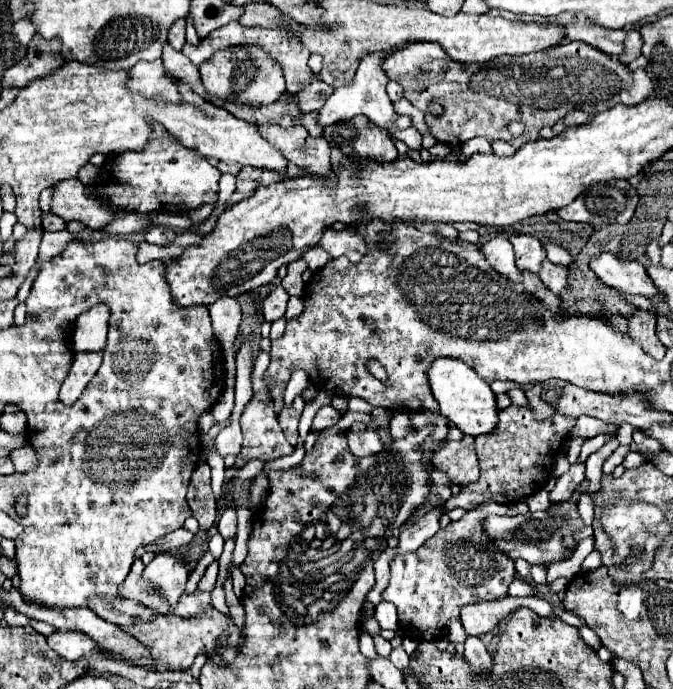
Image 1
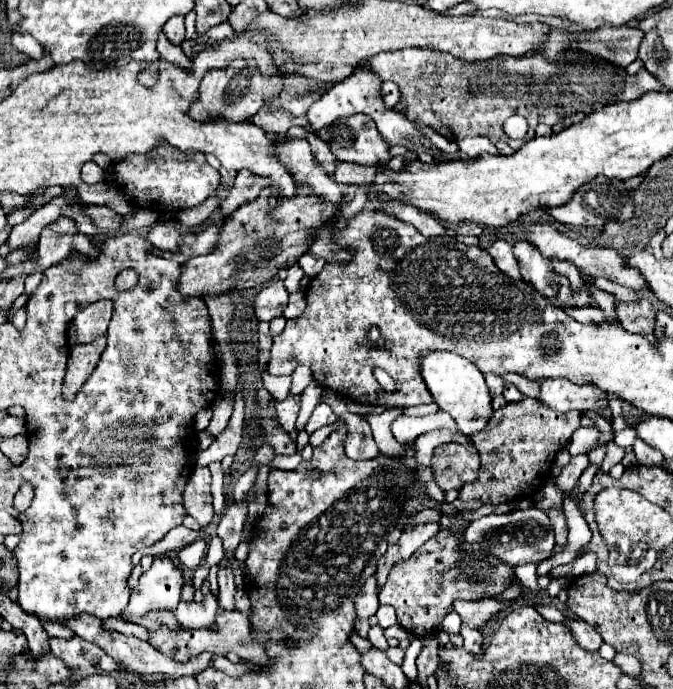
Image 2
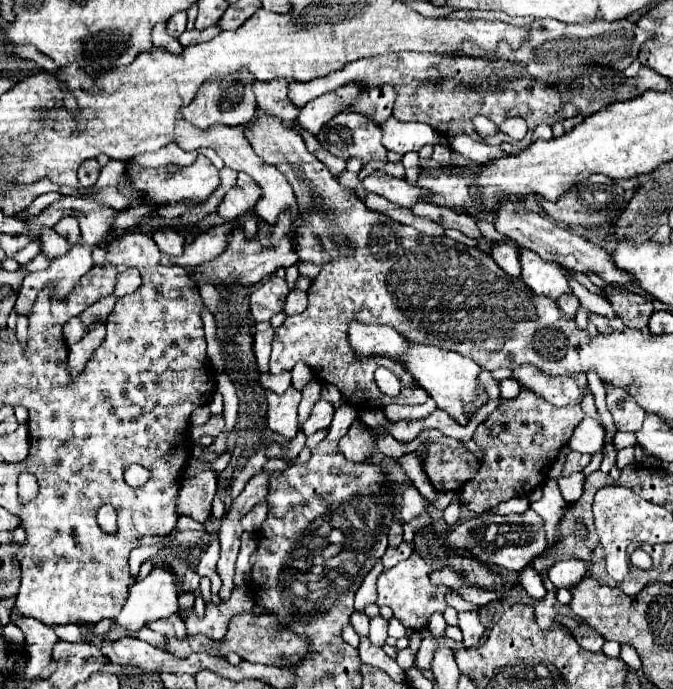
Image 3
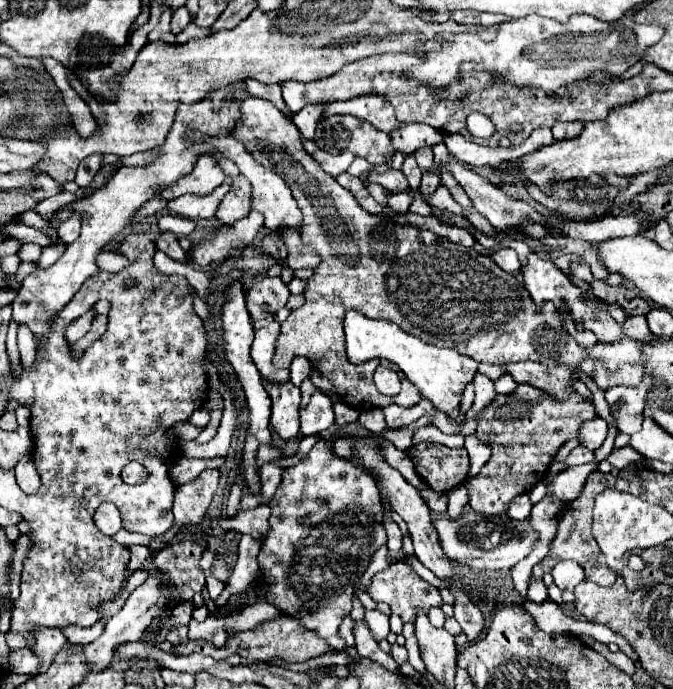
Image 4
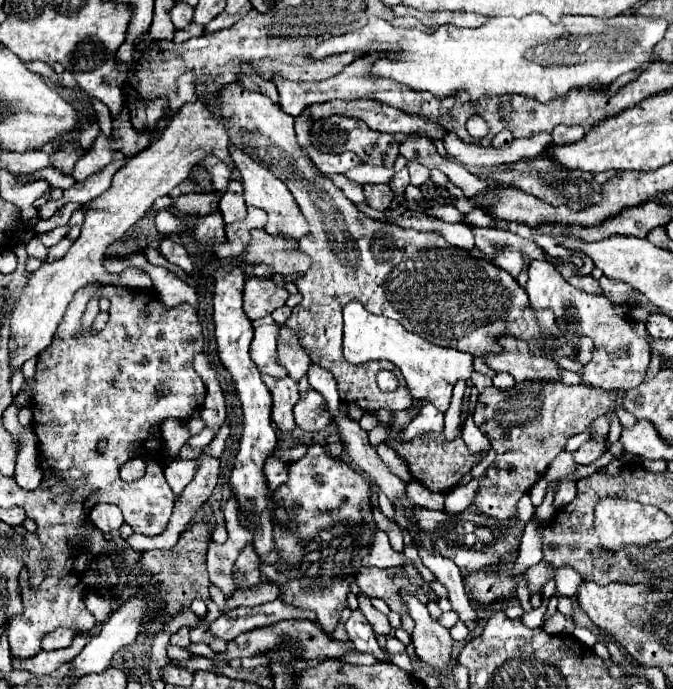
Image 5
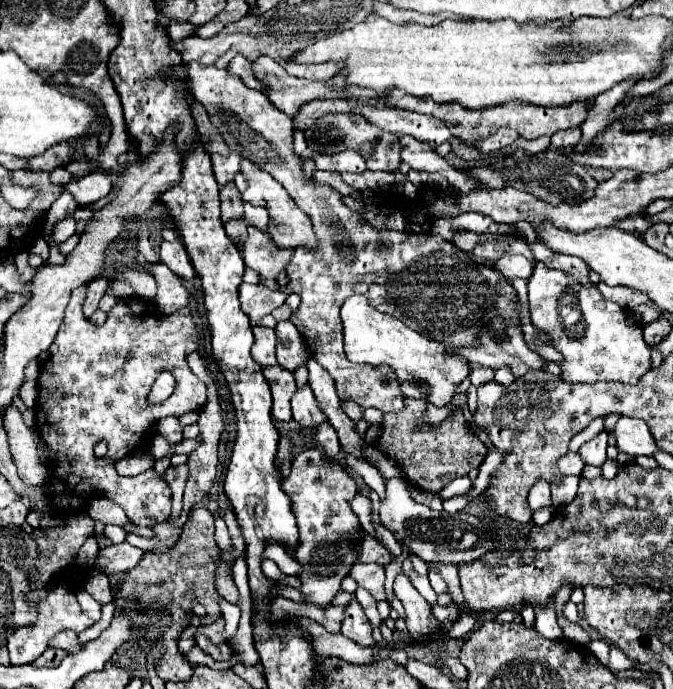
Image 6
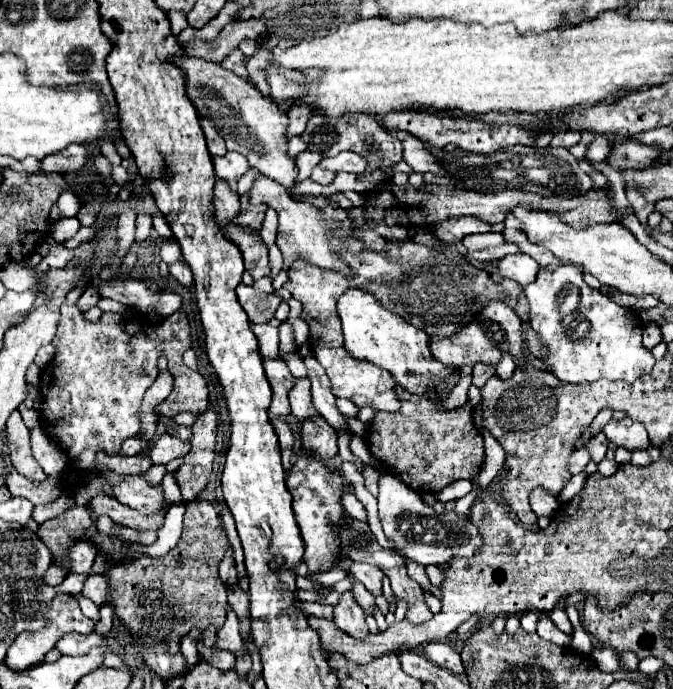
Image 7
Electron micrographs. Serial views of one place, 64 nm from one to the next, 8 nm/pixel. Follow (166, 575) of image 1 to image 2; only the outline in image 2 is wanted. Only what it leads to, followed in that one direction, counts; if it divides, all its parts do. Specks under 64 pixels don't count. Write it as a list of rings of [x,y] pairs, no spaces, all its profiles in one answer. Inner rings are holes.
[[[154,558],[150,570],[142,572],[130,596],[126,614],[144,616],[150,610],[176,610],[184,586],[182,570],[170,558]]]

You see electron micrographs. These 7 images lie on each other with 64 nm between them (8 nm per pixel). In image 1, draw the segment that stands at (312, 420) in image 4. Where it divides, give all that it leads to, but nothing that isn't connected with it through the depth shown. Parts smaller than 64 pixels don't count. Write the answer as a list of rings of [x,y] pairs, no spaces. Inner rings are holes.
[[[322,406],[312,422],[312,430],[324,430],[324,428],[332,428],[338,424],[338,420],[342,418],[342,414],[332,408],[332,406]]]

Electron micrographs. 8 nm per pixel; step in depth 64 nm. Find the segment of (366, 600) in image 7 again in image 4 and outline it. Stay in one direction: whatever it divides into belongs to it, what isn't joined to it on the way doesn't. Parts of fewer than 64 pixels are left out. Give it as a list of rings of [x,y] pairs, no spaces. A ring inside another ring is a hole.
[[[368,610],[368,612],[366,612],[366,624],[368,624],[372,636],[374,636],[378,642],[384,640],[384,638],[388,636],[388,632],[390,632],[390,628],[388,628],[388,616],[384,616],[384,614],[378,612],[378,610]]]

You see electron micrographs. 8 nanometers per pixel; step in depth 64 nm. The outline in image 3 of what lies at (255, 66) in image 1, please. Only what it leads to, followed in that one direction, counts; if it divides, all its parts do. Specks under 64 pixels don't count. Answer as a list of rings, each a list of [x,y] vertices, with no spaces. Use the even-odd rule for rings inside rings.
[[[242,70],[238,76],[224,76],[224,78],[208,78],[196,98],[190,102],[190,106],[182,108],[182,116],[186,120],[192,120],[194,126],[198,128],[210,128],[212,124],[226,124],[226,126],[238,126],[238,124],[246,124],[252,120],[254,116],[254,110],[258,106],[256,102],[256,96],[252,92],[252,88],[246,88],[242,84],[248,84],[252,86],[256,82],[256,78],[248,72],[248,70]]]

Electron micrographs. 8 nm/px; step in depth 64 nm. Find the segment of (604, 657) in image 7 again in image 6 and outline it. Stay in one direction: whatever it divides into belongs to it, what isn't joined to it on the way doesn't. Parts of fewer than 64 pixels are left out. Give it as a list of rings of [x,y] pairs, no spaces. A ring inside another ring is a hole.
[[[610,646],[610,666],[614,670],[626,670],[626,668],[638,668],[638,664],[634,660],[630,660],[620,648]]]

